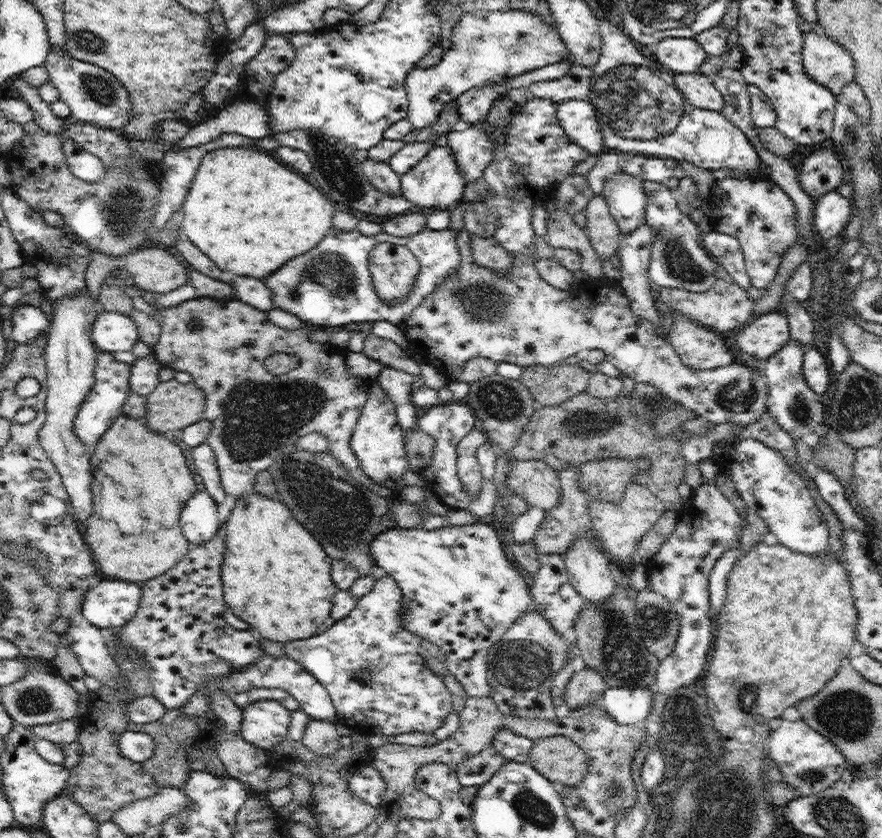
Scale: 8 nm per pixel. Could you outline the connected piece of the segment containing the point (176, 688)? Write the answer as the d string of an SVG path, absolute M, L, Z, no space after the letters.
M220 525L217 530L217 534L213 536L213 539L202 544L191 544L188 552L182 557L182 560L171 568L169 571L164 572L161 576L158 576L152 580L148 580L146 583L141 584L142 598L140 599L139 609L137 615L129 620L119 631L106 632L106 643L110 646L117 644L123 644L127 648L133 648L137 650L145 662L149 664L149 680L153 686L153 695L167 708L167 709L180 709L181 706L192 696L198 689L201 689L208 681L211 681L214 677L222 677L225 679L228 673L237 671L238 669L246 668L250 663L255 663L262 654L262 648L260 647L259 636L252 630L239 630L224 621L224 610L226 610L227 604L223 599L223 585L221 582L221 566L223 563L223 556L225 551L225 525Z

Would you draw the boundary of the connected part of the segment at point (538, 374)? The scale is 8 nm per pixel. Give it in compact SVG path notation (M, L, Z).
M580 366L541 368L526 367L522 370L521 384L532 396L543 403L560 404L578 393L586 392L591 373Z

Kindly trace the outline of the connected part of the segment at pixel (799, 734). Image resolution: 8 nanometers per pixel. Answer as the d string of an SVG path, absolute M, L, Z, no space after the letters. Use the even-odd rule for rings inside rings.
M780 719L778 724L772 724L768 739L770 740L768 758L775 762L784 777L783 781L796 791L798 797L816 795L831 788L850 765L831 740L816 732L804 720L788 722Z

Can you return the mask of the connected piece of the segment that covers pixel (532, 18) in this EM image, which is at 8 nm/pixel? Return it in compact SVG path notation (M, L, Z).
M484 9L466 12L453 28L452 44L443 54L442 60L430 68L414 68L404 80L409 108L405 116L414 128L426 128L434 124L444 105L455 101L469 88L493 85L510 77L532 72L548 64L556 64L569 56L566 43L560 38L557 29L548 24L542 15L532 11L510 9L507 11L486 11Z

